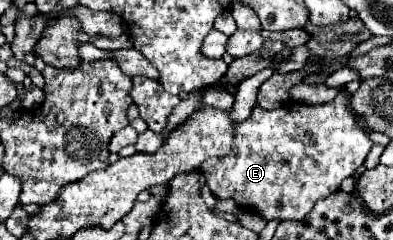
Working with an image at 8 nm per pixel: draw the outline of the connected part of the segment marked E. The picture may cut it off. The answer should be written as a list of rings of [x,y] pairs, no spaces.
[[[343,92],[337,94],[335,100],[331,100],[331,102],[327,102],[327,104],[319,104],[319,106],[309,106],[309,104],[283,104],[283,106],[279,106],[279,108],[275,108],[275,110],[263,110],[263,108],[257,106],[257,108],[253,110],[253,114],[251,114],[249,120],[245,120],[245,122],[241,122],[241,124],[235,126],[233,134],[235,134],[235,142],[233,142],[231,154],[227,154],[227,156],[223,156],[223,158],[209,158],[209,160],[205,160],[203,166],[201,166],[201,172],[207,176],[209,188],[211,188],[211,192],[215,194],[215,198],[219,198],[219,200],[233,198],[237,206],[241,206],[241,208],[245,208],[245,206],[247,206],[247,208],[253,208],[253,210],[257,210],[257,214],[261,214],[265,220],[303,220],[303,218],[311,212],[311,208],[315,206],[317,200],[327,198],[327,194],[331,194],[331,192],[337,192],[341,180],[347,178],[347,176],[353,176],[353,174],[357,172],[357,168],[363,164],[365,156],[369,154],[369,150],[371,150],[371,146],[373,146],[373,142],[369,140],[367,130],[359,124],[359,118],[349,110],[349,96],[343,94]]]

